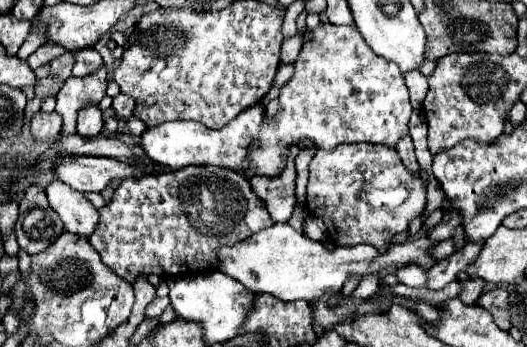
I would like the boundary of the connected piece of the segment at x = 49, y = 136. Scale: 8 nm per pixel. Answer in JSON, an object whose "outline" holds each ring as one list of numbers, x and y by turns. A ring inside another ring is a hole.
{"outline":[[37,112,31,120,31,134,41,142,55,142,61,134,61,116,57,112]]}

